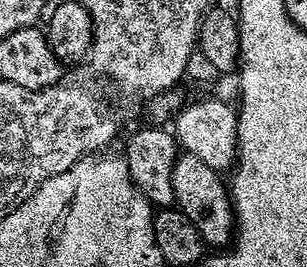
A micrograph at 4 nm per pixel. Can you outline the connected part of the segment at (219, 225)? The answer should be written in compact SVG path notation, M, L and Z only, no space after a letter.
M178 153L177 162L171 172L171 186L174 189L176 209L181 210L199 228L199 236L203 236L206 247L225 248L230 245L235 234L235 215L230 187L218 171L213 170L199 156Z

